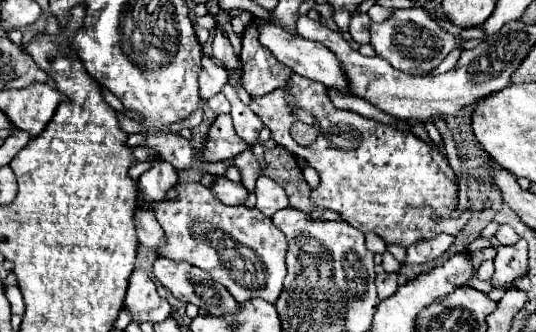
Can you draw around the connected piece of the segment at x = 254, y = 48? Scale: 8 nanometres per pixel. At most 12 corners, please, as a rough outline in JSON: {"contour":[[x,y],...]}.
{"contour":[[258,27],[242,37],[242,87],[262,97],[288,85],[286,69],[258,41]]}

